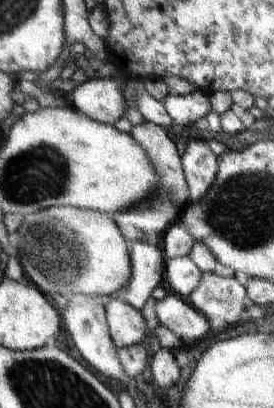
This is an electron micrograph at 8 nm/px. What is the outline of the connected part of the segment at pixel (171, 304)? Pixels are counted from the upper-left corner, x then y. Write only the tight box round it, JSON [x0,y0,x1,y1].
[156,294,210,341]

